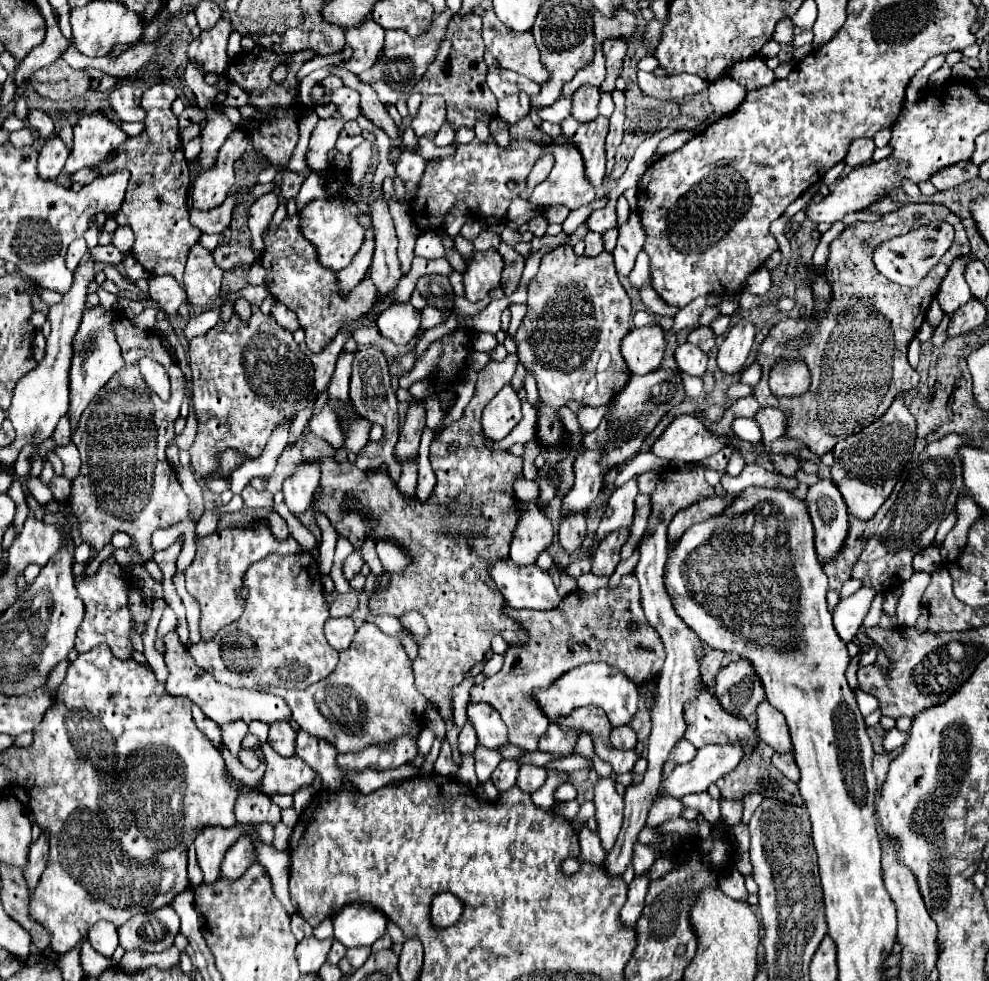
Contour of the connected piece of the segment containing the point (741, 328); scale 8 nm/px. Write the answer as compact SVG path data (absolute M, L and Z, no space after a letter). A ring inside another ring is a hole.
M736 317L734 325L730 327L728 337L718 349L716 361L718 361L720 371L726 375L740 373L750 355L752 343L754 343L754 325L744 317Z

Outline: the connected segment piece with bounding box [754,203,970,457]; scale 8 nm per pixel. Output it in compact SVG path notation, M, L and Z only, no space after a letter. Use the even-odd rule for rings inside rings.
M910 203L884 215L878 223L858 221L846 227L844 233L830 245L826 277L834 289L834 299L826 315L820 319L806 317L792 321L790 325L780 325L778 329L774 325L756 359L756 363L760 363L764 369L762 377L766 377L778 359L800 357L812 377L810 389L804 395L780 399L772 395L768 379L760 379L760 383L754 387L754 395L760 405L784 409L790 415L788 435L802 441L818 457L832 451L840 439L860 433L864 427L880 419L900 393L918 387L920 375L908 365L906 357L908 341L914 339L920 325L926 321L926 311L936 297L948 267L956 257L966 253L970 253L966 231L962 229L960 219L944 205ZM916 213L922 221L914 221ZM930 221L950 221L956 229L956 237L948 253L934 269L928 271L920 287L902 287L880 275L872 263L872 251L876 245L880 245L880 241L888 241L888 237L894 237L896 233L908 233L914 223ZM802 331L810 331L810 341L804 349L782 349L784 341Z

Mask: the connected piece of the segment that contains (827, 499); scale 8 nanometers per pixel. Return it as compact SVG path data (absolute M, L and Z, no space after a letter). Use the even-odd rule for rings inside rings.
M822 479L808 487L806 505L816 531L818 559L820 563L828 563L842 551L848 537L850 513L846 501L830 479Z

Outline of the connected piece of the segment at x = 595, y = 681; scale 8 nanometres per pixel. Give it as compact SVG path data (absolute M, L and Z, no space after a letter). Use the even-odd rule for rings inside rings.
M588 663L560 677L556 685L548 689L540 689L540 693L536 693L536 699L540 701L542 709L548 713L550 721L556 721L558 715L570 713L574 707L598 705L600 709L606 711L612 727L624 727L630 725L632 717L638 711L638 685L634 681L628 681L628 677L620 669L608 663Z

